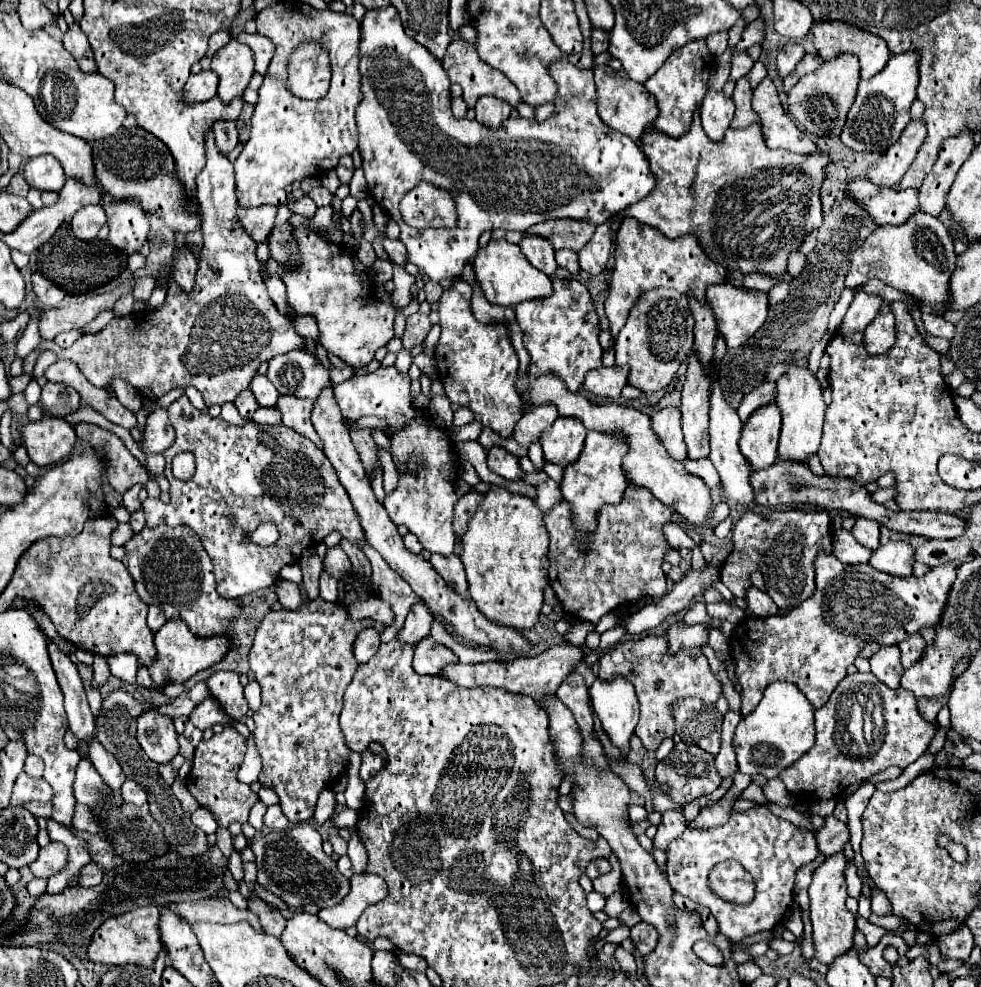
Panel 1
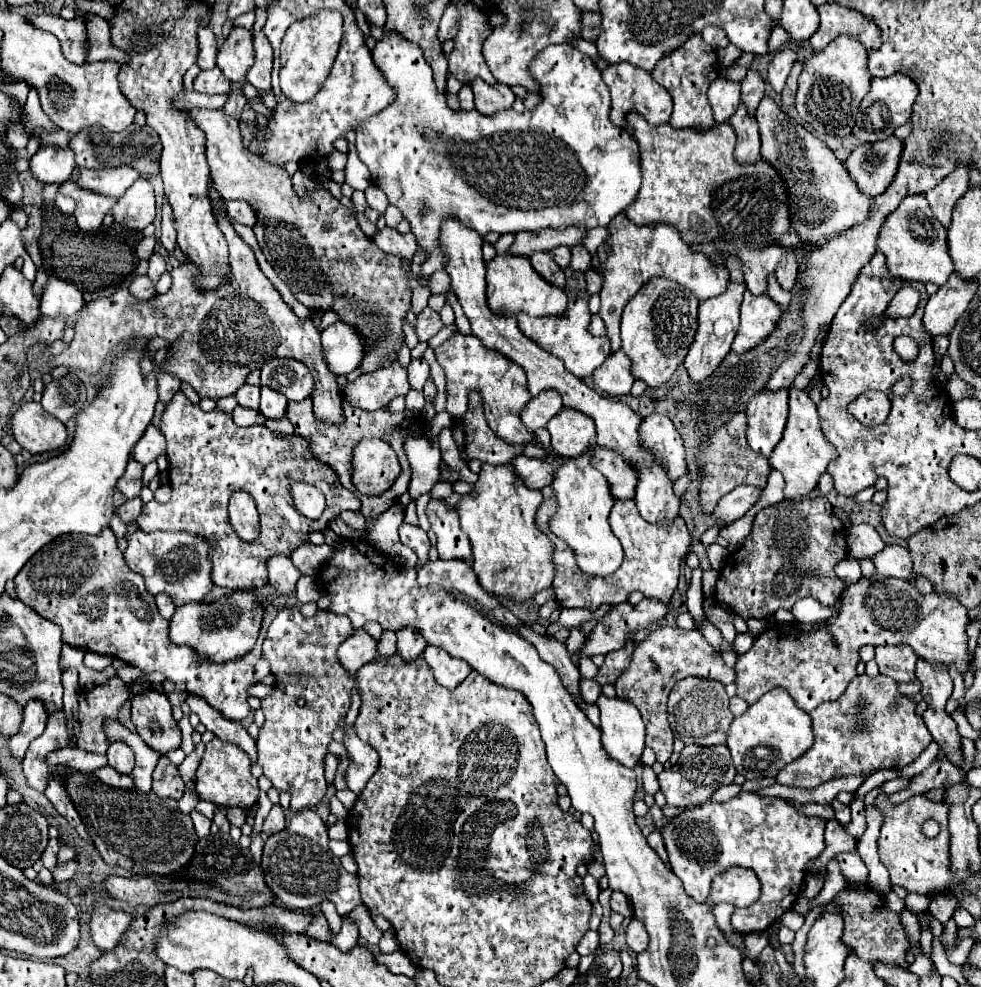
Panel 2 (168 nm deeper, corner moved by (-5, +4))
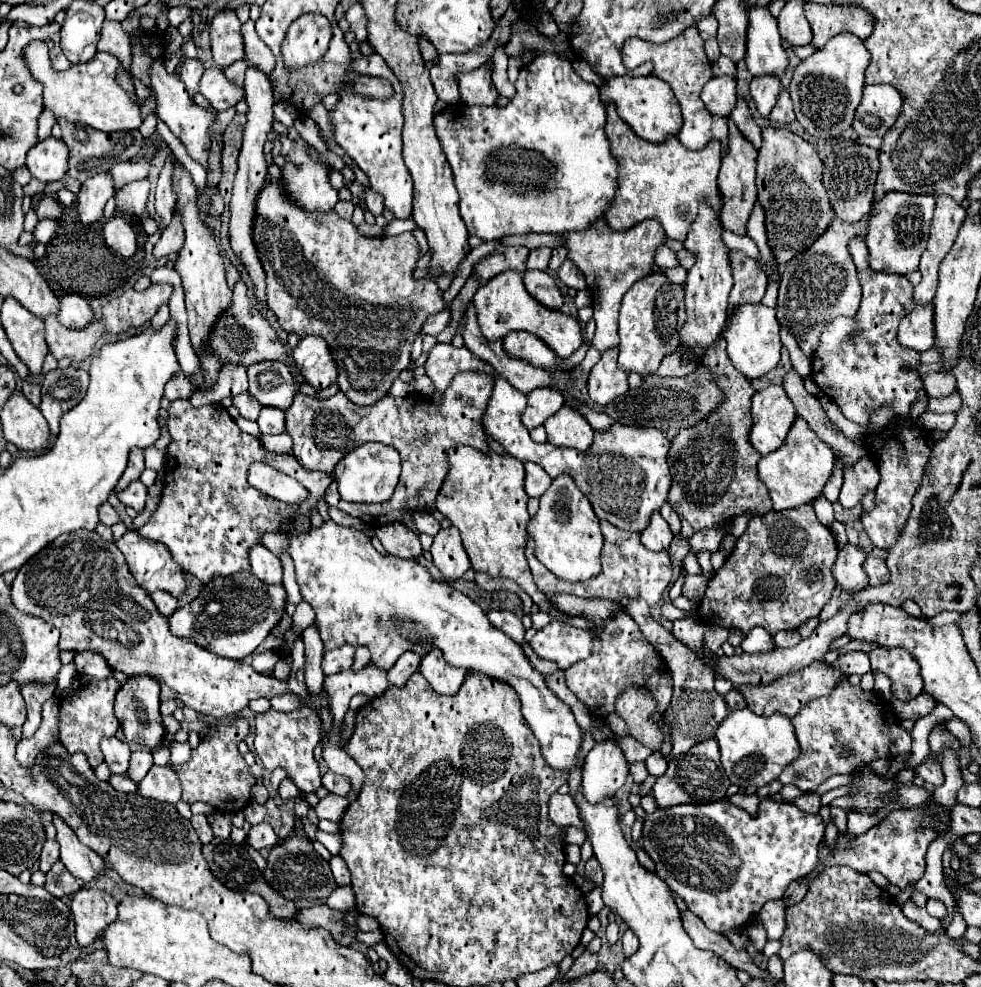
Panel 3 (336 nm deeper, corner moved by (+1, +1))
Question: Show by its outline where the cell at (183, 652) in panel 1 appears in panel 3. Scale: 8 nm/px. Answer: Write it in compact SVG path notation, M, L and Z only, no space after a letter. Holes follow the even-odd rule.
M253 573L217 577L203 587L195 601L173 611L169 627L175 637L187 637L219 657L245 659L277 625L285 611L285 603L287 593L283 585L267 585L253 577Z

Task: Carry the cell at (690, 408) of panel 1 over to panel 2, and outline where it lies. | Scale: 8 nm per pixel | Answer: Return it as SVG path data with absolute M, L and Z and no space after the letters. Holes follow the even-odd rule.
M729 280L727 290L723 294L699 302L699 326L695 332L695 340L683 360L683 366L693 382L703 382L705 378L709 378L715 372L715 368L723 362L723 358L731 352L731 344L739 328L739 306L743 300L743 292L745 284Z

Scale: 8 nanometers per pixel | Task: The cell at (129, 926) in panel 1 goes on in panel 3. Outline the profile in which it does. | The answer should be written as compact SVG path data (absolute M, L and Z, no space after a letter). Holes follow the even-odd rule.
M81 889L71 897L71 913L77 925L77 941L91 947L101 933L117 919L117 901L99 889Z

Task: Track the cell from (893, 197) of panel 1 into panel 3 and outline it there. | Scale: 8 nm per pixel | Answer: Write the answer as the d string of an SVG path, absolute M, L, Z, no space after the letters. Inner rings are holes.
M765 127L763 129L763 145L757 153L757 191L759 191L759 203L765 209L765 227L769 245L773 249L773 255L779 265L785 265L789 259L793 259L797 253L805 251L825 229L831 225L833 217L833 205L829 205L829 195L825 193L823 185L823 163L815 151L815 147L801 139L799 135L791 133L789 129L777 129L777 127Z

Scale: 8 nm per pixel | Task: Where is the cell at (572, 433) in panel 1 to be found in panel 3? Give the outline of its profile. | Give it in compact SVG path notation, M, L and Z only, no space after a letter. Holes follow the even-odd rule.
M563 407L545 421L547 441L555 447L573 447L579 451L589 449L593 443L593 429L579 411Z

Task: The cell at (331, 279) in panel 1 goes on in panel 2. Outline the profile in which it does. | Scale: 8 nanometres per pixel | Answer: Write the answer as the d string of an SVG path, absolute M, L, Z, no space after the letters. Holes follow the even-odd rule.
M335 322L321 332L321 348L327 368L335 376L353 372L365 354L363 338L351 326L343 326L343 322Z

